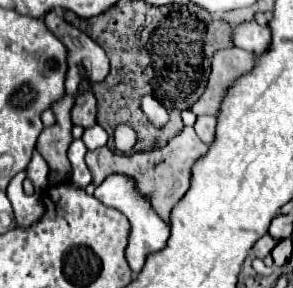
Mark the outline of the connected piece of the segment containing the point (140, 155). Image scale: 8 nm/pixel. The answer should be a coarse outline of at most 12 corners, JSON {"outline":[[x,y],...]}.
{"outline":[[184,127],[164,147],[88,151],[94,183],[106,173],[134,177],[156,213],[188,189],[190,165],[206,143]]}

